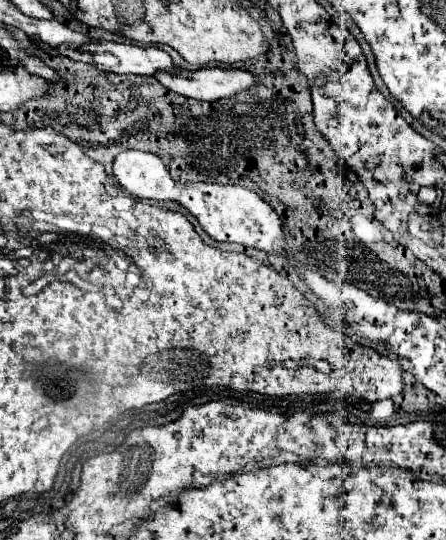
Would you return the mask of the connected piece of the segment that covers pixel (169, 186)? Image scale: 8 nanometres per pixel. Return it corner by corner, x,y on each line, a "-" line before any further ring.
144,151
118,153
114,159
114,177
136,199
180,203
184,209
188,209
198,219
200,227
210,235
209,237
203,233
206,237
205,242
209,242
206,243
208,245
225,251
244,252
251,257
252,251
278,255
288,249
278,213
268,203
264,203
254,191
250,191
246,187
220,185
220,183
180,183
180,181
174,181
168,175
166,165
154,153
144,153

